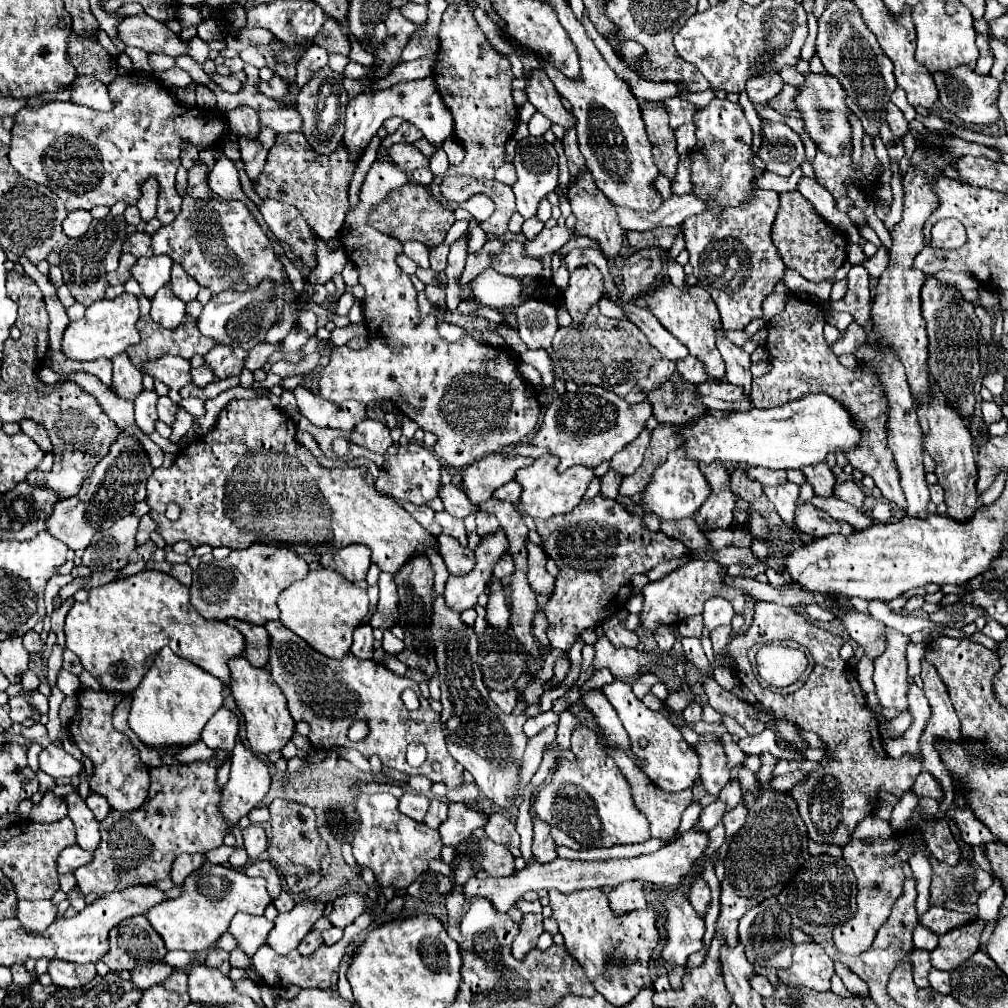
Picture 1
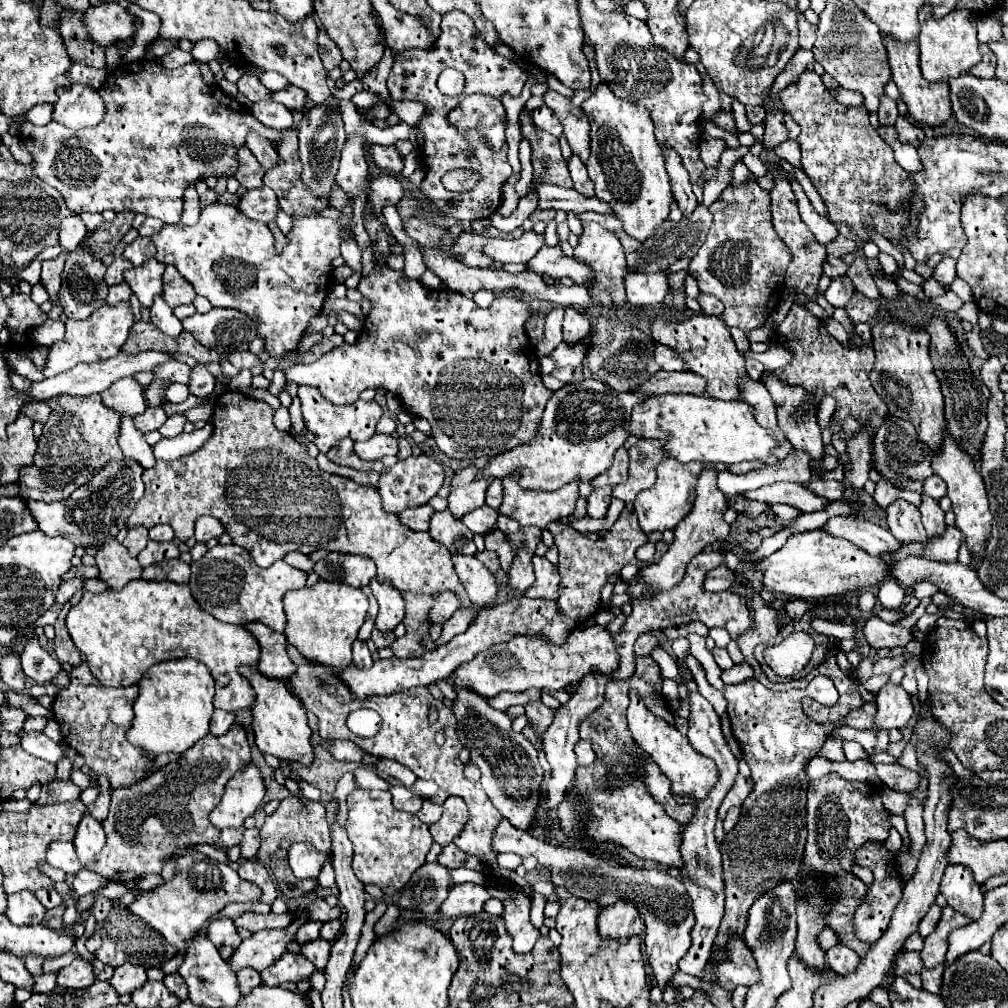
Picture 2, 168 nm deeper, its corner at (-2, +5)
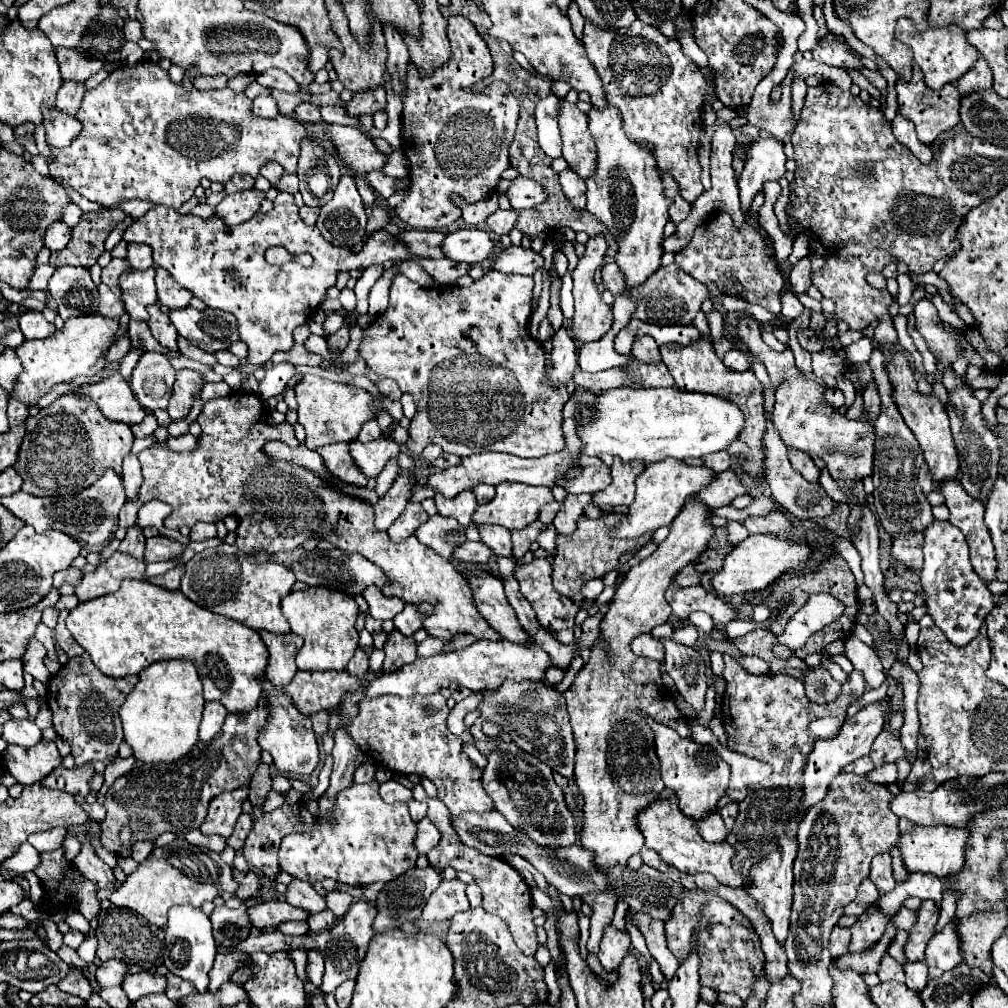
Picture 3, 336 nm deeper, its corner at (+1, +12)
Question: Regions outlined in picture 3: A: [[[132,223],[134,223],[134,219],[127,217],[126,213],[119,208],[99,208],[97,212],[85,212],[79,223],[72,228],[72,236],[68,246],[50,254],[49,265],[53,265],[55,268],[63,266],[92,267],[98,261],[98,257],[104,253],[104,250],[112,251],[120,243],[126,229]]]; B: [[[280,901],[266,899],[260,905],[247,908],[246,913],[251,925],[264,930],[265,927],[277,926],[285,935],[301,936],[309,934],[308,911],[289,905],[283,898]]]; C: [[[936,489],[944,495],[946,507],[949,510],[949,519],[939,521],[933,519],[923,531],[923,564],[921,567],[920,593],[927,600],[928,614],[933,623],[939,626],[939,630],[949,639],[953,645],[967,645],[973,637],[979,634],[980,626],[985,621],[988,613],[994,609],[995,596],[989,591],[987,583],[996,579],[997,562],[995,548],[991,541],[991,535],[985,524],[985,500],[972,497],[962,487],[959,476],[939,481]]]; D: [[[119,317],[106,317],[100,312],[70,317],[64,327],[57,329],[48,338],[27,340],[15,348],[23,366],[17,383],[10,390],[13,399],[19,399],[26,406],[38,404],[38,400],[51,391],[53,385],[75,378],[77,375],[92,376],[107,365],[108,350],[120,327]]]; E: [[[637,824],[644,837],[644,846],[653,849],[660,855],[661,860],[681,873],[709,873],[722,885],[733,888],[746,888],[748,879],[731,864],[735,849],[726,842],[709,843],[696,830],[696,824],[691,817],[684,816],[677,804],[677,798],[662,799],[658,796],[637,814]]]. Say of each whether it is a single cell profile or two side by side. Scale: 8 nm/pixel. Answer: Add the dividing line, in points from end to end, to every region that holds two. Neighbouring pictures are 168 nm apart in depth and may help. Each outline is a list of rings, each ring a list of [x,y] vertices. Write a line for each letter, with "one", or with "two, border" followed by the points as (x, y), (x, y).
A: two, border (126, 218), (107, 235), (104, 241), (105, 249)
B: two, border (306, 920), (285, 921), (277, 926)
C: two, border (947, 520), (965, 538), (968, 546), (968, 557), (973, 570), (986, 583)
D: one
E: one

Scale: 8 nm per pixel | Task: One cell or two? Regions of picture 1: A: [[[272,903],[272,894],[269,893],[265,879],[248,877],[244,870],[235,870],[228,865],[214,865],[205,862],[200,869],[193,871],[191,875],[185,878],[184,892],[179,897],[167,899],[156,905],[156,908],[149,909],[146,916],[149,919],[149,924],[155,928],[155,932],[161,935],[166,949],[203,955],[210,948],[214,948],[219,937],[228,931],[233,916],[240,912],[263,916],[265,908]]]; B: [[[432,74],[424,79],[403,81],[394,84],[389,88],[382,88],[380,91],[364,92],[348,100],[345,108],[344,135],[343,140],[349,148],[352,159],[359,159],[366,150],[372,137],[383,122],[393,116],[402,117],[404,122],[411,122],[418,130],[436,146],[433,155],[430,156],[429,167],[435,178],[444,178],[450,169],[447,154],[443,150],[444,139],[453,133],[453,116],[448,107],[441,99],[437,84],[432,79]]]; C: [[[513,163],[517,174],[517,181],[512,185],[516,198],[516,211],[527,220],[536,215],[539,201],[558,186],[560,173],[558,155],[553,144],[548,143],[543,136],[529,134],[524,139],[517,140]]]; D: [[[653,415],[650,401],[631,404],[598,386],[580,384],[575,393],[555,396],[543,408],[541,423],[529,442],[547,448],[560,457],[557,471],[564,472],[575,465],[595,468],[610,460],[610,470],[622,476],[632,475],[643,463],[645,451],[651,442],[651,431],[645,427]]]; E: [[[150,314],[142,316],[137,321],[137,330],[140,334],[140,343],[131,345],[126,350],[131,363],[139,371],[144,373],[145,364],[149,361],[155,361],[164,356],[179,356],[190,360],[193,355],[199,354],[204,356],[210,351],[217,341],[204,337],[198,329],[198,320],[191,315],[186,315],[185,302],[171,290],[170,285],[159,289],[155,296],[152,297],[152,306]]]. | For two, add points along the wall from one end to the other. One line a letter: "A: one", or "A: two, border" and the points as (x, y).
A: one
B: one
C: one
D: two, border (646, 428), (625, 444), (610, 459)
E: two, border (150, 314), (154, 320), (167, 328), (174, 328), (185, 314)

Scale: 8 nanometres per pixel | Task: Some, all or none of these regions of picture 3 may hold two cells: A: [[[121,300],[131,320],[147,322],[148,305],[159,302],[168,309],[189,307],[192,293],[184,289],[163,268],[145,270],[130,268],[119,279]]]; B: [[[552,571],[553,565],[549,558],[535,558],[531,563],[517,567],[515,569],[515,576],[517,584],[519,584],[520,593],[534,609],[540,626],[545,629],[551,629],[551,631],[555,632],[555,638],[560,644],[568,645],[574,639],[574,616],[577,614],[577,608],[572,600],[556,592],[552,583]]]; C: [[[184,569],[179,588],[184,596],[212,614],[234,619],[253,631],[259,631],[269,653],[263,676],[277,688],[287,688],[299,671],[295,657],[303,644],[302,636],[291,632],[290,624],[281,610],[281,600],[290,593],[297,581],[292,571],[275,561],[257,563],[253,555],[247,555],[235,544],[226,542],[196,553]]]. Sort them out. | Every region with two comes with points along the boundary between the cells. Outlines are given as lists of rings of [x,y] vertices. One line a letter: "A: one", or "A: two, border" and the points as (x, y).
A: two, border (155, 268), (154, 283), (157, 301)
B: one
C: two, border (259, 631), (265, 629), (273, 632), (290, 632)

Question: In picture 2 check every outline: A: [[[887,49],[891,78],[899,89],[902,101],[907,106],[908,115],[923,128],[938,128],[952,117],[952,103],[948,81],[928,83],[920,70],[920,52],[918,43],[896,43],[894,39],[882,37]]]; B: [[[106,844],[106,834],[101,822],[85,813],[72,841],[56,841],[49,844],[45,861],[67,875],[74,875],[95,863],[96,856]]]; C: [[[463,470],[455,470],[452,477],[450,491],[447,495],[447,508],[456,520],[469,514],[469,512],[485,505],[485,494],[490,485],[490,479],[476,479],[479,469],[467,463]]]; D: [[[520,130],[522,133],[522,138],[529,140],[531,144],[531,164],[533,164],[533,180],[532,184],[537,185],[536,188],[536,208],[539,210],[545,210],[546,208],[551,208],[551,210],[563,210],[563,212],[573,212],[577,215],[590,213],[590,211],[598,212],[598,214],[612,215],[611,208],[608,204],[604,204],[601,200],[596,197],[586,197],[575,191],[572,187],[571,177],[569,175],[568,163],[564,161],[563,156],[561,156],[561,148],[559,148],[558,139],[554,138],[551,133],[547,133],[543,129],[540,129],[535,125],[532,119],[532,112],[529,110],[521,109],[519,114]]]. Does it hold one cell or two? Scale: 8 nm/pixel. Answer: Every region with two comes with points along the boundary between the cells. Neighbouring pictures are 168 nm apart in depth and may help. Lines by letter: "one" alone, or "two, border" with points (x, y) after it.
A: one
B: two, border (72, 841), (78, 862), (83, 867)
C: one
D: two, border (537, 185), (545, 182), (571, 187)

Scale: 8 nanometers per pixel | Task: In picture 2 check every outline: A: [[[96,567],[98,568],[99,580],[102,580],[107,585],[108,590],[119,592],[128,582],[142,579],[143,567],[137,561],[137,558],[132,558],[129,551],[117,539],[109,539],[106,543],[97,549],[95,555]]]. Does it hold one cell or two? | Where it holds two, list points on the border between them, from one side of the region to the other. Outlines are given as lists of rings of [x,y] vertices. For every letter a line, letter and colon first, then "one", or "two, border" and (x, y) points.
A: one

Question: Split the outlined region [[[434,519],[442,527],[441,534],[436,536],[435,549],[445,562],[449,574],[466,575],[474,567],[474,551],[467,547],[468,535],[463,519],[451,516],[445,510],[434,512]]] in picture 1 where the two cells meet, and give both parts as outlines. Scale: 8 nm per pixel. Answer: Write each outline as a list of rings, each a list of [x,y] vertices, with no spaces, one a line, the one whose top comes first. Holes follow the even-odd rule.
[[[441,511],[440,513],[434,512],[434,519],[437,520],[438,525],[441,525],[442,532],[457,539],[461,545],[467,546],[468,535],[465,533],[465,525],[463,519],[451,516],[450,513]]]
[[[441,532],[436,536],[435,549],[445,562],[449,574],[466,575],[474,567],[474,551],[446,533]]]

